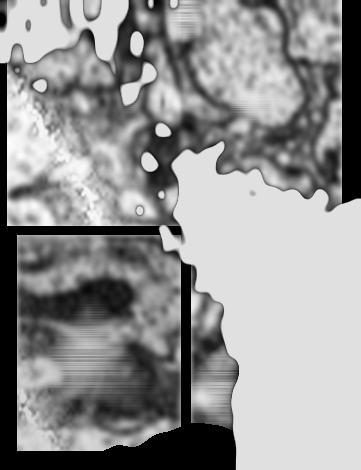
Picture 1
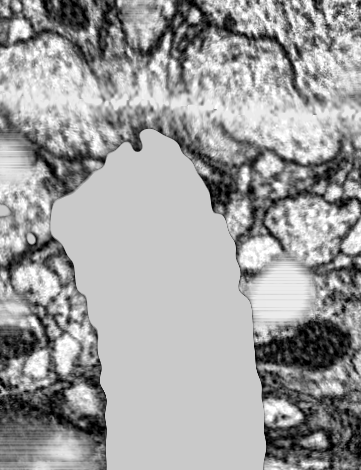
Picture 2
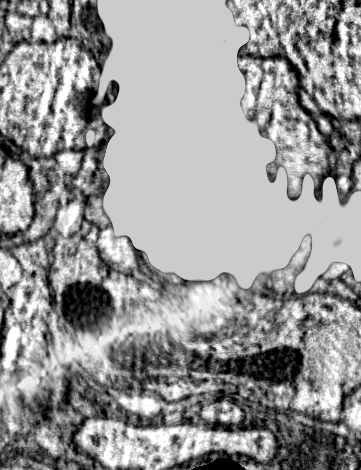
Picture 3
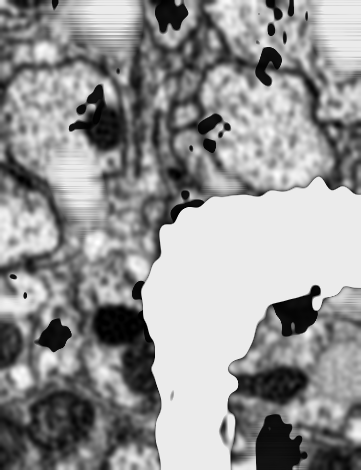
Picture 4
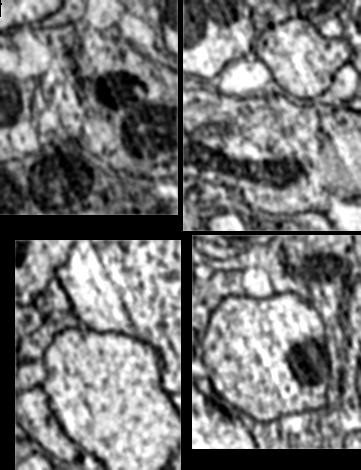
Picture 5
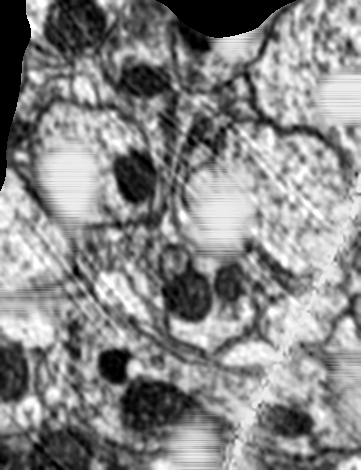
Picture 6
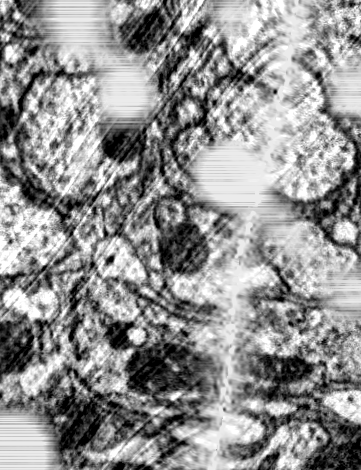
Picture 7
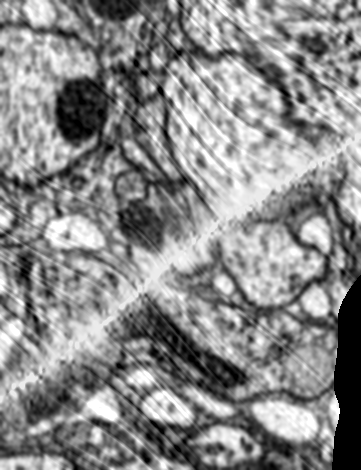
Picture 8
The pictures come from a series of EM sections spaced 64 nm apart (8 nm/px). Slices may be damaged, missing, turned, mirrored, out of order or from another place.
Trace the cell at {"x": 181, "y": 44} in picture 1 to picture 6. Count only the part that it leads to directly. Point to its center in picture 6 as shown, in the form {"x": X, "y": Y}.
{"x": 201, "y": 153}

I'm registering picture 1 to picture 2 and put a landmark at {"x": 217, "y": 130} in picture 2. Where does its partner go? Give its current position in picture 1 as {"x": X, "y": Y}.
{"x": 195, "y": 90}

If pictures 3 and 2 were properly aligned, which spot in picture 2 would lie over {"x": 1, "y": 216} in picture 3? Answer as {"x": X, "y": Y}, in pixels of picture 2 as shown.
{"x": 31, "y": 226}

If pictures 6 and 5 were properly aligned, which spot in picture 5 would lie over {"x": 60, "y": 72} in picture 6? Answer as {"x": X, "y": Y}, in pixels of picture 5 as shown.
{"x": 231, "y": 266}

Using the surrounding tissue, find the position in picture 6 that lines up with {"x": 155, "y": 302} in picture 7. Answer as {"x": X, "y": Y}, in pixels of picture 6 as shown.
{"x": 154, "y": 338}

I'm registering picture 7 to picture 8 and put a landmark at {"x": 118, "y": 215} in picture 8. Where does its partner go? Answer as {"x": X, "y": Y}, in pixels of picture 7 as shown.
{"x": 159, "y": 243}

